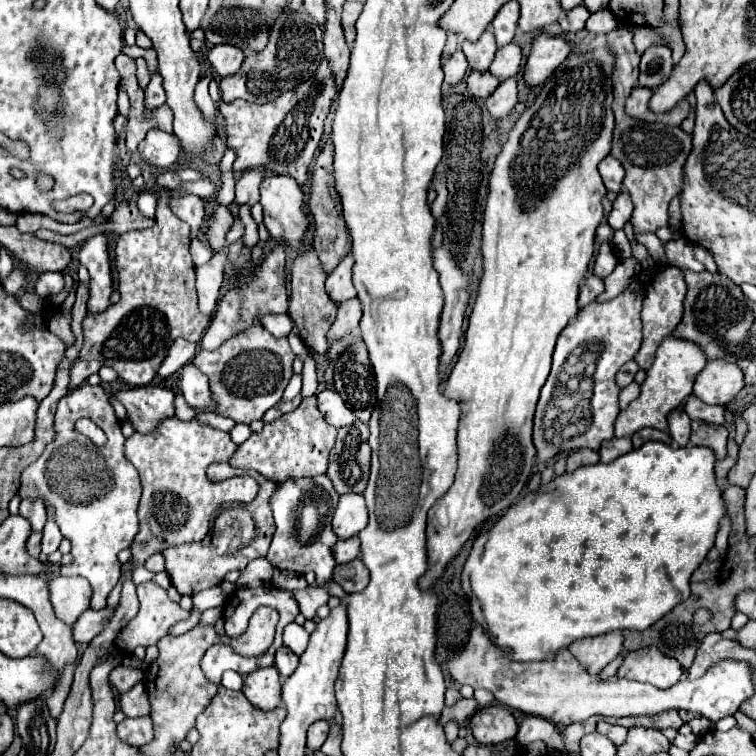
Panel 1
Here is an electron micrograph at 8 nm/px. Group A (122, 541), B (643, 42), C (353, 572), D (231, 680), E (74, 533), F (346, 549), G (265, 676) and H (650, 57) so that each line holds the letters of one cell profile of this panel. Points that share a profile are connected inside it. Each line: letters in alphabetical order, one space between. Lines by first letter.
A E
B
C
D
F
G
H

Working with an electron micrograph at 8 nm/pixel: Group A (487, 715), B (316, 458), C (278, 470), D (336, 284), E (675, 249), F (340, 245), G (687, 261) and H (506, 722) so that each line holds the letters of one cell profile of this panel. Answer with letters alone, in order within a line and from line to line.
A H
B C
D
E G
F

